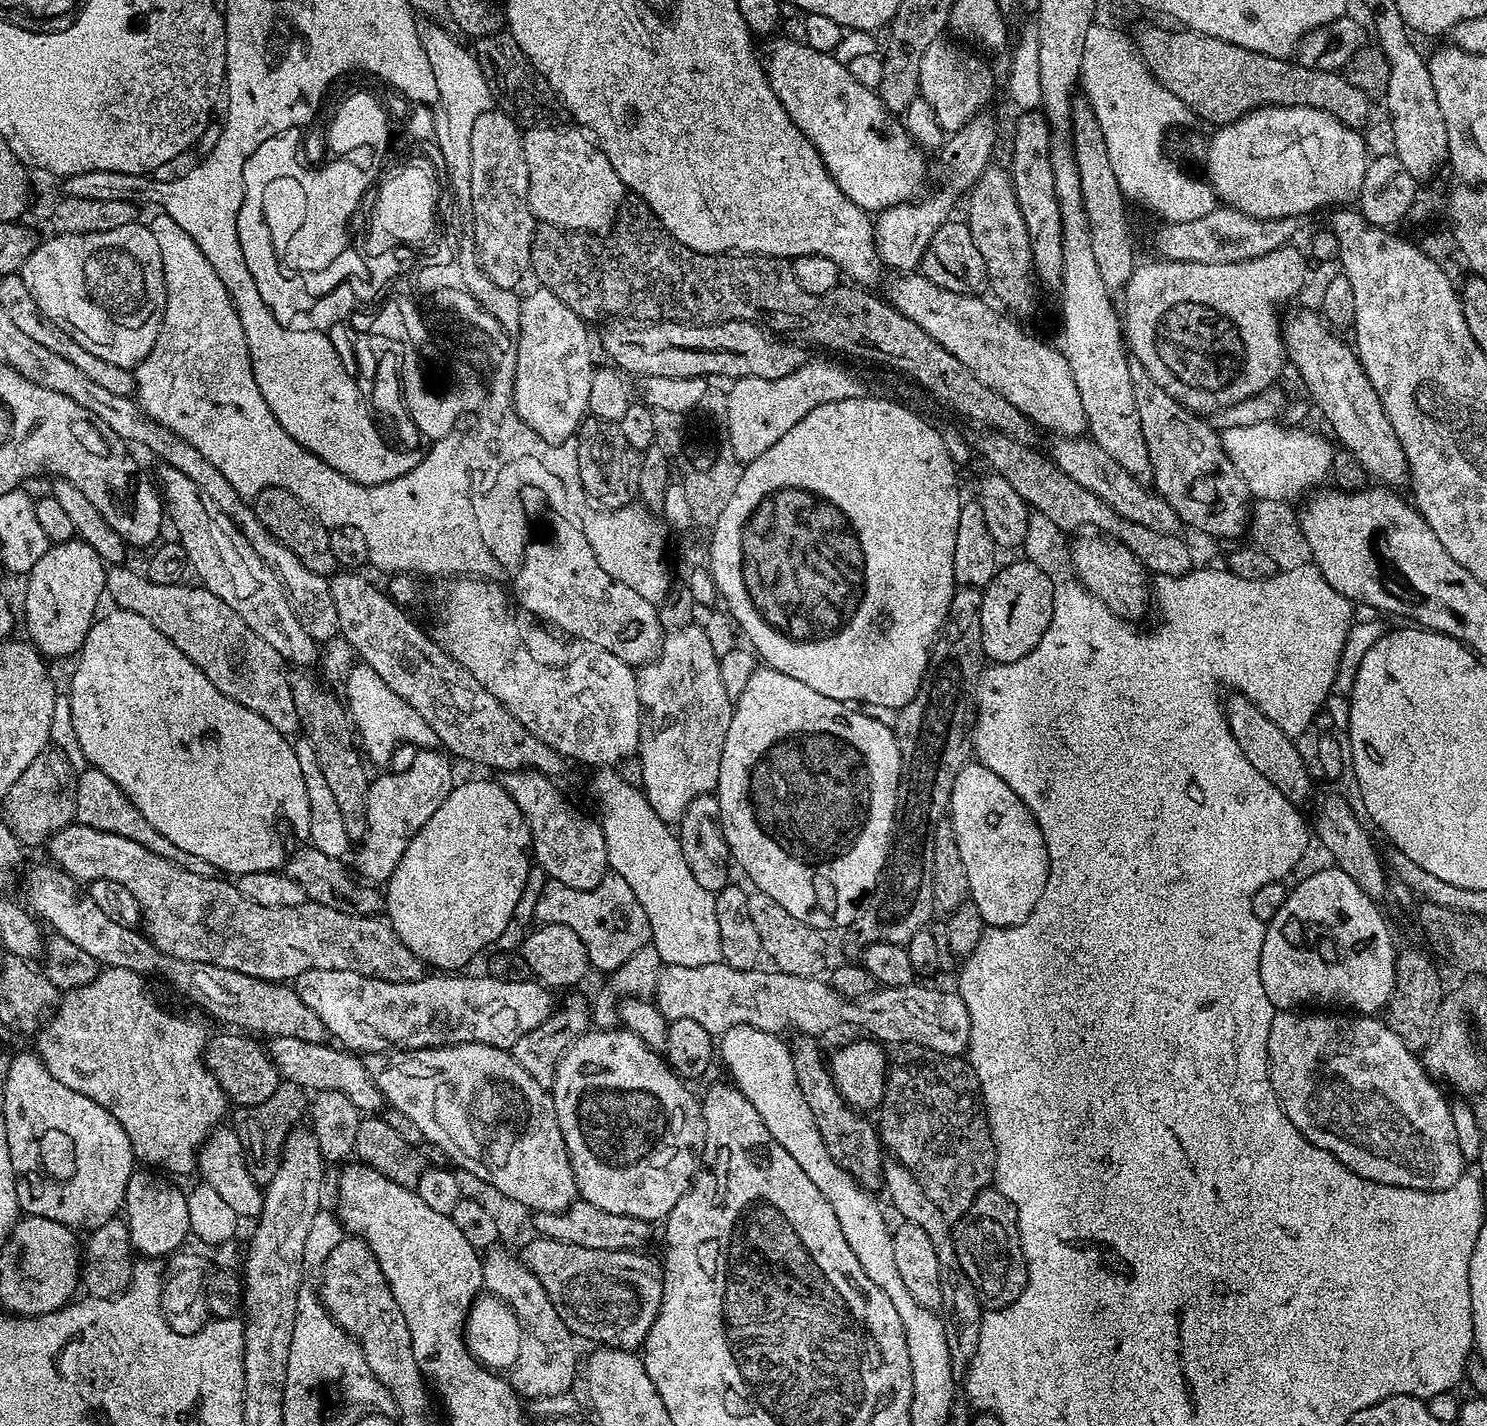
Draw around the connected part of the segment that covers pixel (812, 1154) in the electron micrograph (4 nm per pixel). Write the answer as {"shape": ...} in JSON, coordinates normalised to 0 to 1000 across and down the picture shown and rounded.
{"shape":[[[496,719],[492,721],[484,727],[483,741],[484,743],[484,741],[487,743],[490,753],[493,755],[490,755],[497,763],[498,767],[505,773],[507,778],[510,778],[515,792],[518,792],[518,795],[522,799],[523,804],[526,804],[526,806],[529,806],[529,809],[531,809],[531,812],[534,812],[537,815],[537,818],[539,818],[539,821],[544,825],[545,829],[547,829],[547,832],[550,832],[550,835],[553,835],[553,837],[555,837],[555,843],[558,843],[558,846],[561,848],[561,851],[564,854],[564,860],[566,860],[567,867],[572,870],[577,871],[577,878],[581,884],[582,896],[585,896],[588,899],[588,902],[590,902],[593,905],[593,907],[602,910],[607,896],[603,893],[601,888],[601,874],[599,871],[601,862],[599,858],[597,861],[597,857],[594,856],[594,850],[592,848],[591,843],[586,839],[588,838],[584,834],[580,833],[571,822],[566,820],[566,818],[564,818],[564,815],[561,815],[561,812],[558,812],[558,806],[555,806],[555,804],[553,801],[553,795],[550,795],[550,790],[547,790],[547,781],[545,781],[545,776],[542,776],[542,770],[539,770],[539,764],[537,764],[537,756],[534,756],[532,734],[525,729],[527,729],[521,724],[513,724],[507,719]]]}

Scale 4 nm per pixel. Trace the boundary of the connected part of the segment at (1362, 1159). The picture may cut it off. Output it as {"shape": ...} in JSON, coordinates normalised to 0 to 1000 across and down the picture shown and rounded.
{"shape":[[[861,708],[855,715],[854,719],[854,728],[851,731],[851,756],[855,759],[855,768],[859,770],[861,779],[866,782],[866,785],[870,787],[872,795],[876,797],[879,802],[886,804],[894,808],[902,818],[905,818],[911,823],[913,823],[917,827],[934,830],[941,833],[950,833],[951,835],[959,835],[966,836],[972,835],[980,829],[982,825],[985,824],[986,814],[983,806],[980,806],[980,795],[978,795],[978,784],[974,769],[971,769],[968,762],[956,746],[956,741],[950,738],[935,722],[930,715],[923,711],[883,711],[880,708]]]}

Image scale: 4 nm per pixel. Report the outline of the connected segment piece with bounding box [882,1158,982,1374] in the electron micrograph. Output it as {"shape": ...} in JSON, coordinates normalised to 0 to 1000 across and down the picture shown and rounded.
{"shape":[[[597,812],[594,814],[594,827],[593,828],[594,835],[597,835],[597,842],[600,844],[600,847],[605,850],[605,855],[611,858],[620,860],[620,863],[625,868],[628,873],[628,879],[631,879],[631,893],[633,896],[633,913],[631,919],[633,921],[635,926],[635,941],[636,947],[639,950],[641,963],[650,963],[652,955],[658,947],[658,935],[660,931],[660,918],[656,910],[656,903],[650,896],[647,891],[647,885],[644,885],[644,879],[642,874],[640,867],[641,859],[625,843],[625,839],[620,832],[617,832],[617,826],[612,823],[609,818],[607,818],[605,813]]]}

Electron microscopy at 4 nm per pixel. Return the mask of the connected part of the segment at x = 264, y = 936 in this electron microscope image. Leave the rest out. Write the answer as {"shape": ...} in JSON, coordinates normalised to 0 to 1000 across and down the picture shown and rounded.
{"shape":[[[43,581],[32,587],[32,595],[35,600],[34,605],[52,619],[73,617],[85,621],[94,636],[97,656],[106,666],[117,672],[134,677],[143,676],[174,687],[186,689],[198,688],[199,684],[206,680],[235,680],[238,683],[251,684],[266,690],[281,687],[286,682],[285,674],[269,660],[264,649],[253,642],[236,642],[222,638],[222,635],[214,635],[209,633],[201,634],[199,637],[174,635],[160,625],[158,619],[153,618],[153,620],[151,616],[136,616],[133,613],[128,613],[128,610],[122,610],[117,607],[117,604],[106,602],[106,599],[98,596],[98,593],[87,590],[87,588],[79,588],[79,585],[71,585],[63,581]]]}

